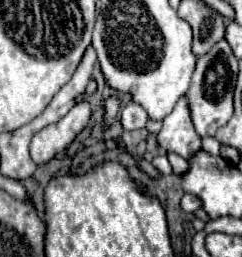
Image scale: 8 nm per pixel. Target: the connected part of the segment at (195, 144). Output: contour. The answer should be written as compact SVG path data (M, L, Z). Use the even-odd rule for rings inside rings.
M182 97L176 103L174 111L164 117L162 131L158 133L156 141L158 141L158 147L162 147L166 153L176 153L184 159L190 159L190 155L194 155L194 151L202 147L200 137L196 135L190 119L186 97Z

